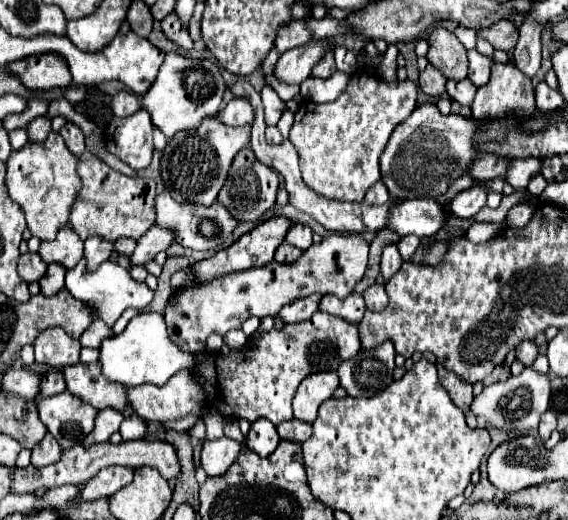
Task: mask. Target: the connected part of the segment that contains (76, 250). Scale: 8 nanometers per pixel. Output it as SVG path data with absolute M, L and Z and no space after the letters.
M63 227L53 241L41 241L39 257L45 263L59 263L71 269L83 257L83 241L71 231L71 227Z

